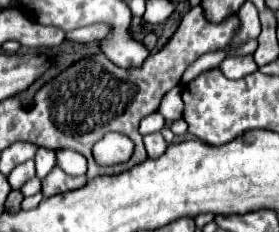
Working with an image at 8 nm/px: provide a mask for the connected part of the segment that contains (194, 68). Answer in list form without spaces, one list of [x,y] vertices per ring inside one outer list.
[[[226,49],[216,51],[216,53],[206,53],[206,55],[202,55],[198,61],[194,61],[194,63],[186,69],[186,73],[182,75],[182,83],[186,83],[188,79],[196,79],[196,73],[200,73],[200,71],[214,69],[224,57],[226,57]]]

